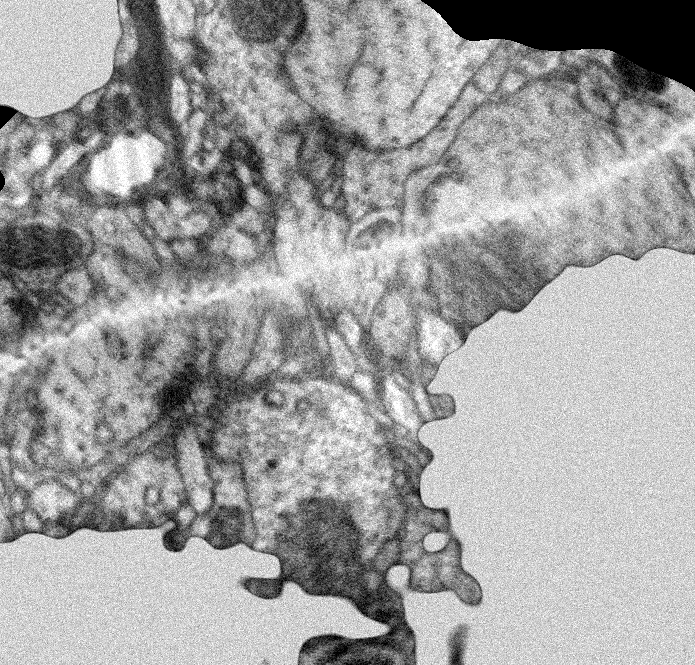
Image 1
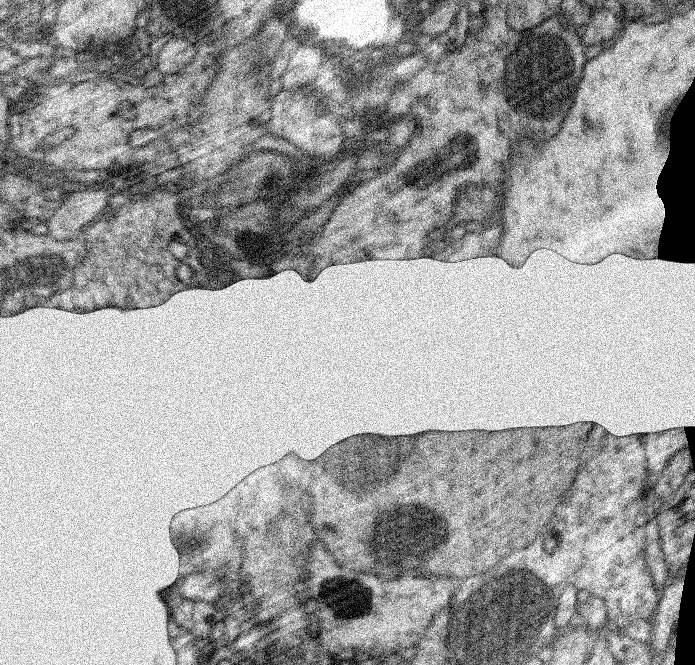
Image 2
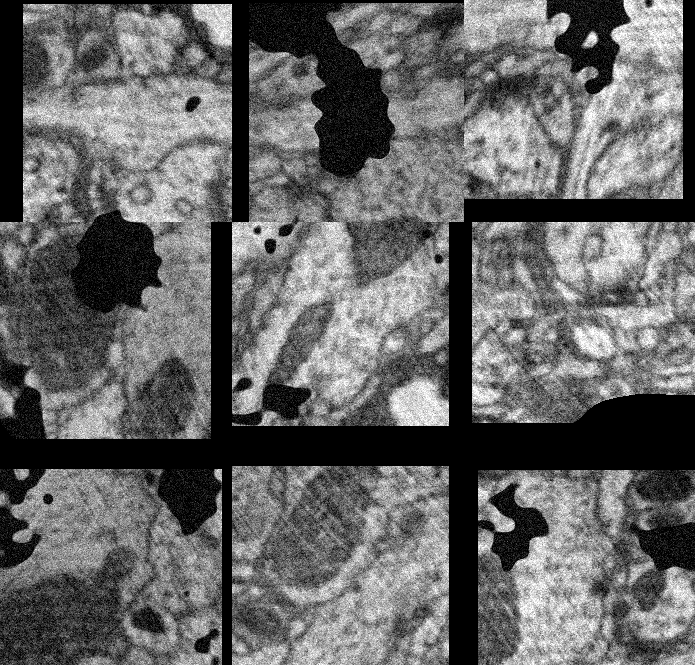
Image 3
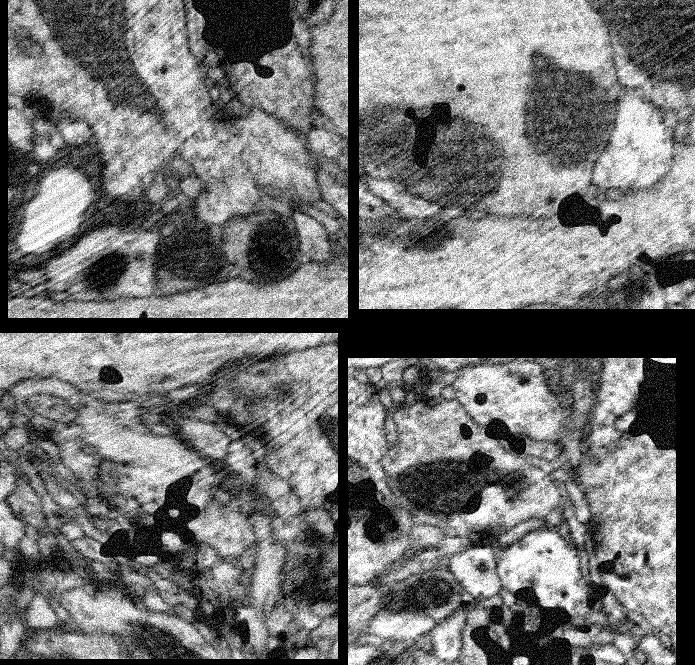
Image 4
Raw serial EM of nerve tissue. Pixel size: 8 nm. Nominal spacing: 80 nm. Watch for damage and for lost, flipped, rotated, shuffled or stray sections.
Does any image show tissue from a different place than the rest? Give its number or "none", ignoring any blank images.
none

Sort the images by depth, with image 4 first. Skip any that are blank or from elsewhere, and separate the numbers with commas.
4, 3, 2, 1

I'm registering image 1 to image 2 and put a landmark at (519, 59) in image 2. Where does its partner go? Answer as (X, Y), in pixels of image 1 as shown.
(235, 18)

